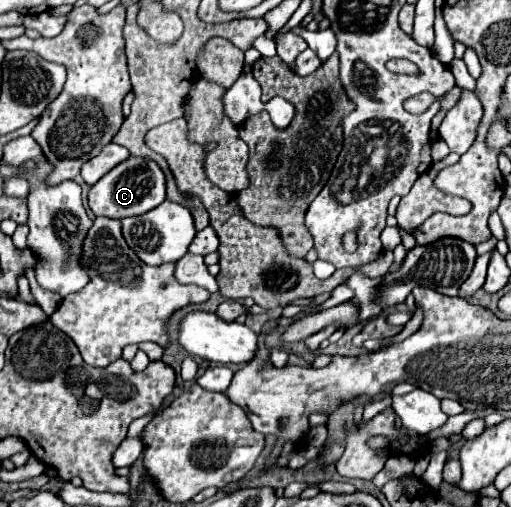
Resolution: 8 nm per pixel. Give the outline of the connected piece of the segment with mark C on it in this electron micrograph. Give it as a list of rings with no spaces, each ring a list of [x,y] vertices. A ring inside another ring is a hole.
[[[128,157],[124,163],[114,167],[108,175],[100,179],[100,183],[90,187],[88,193],[88,207],[94,215],[110,217],[110,219],[124,219],[124,217],[136,217],[142,215],[154,207],[158,207],[166,199],[166,187],[164,187],[164,175],[160,167],[150,159],[140,157]]]

